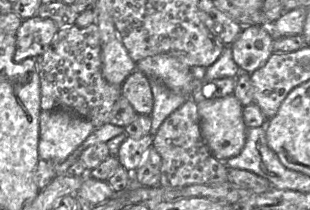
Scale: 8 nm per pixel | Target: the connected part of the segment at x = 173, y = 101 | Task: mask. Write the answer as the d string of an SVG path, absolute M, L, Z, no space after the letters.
M149 79L154 100L153 109L150 114L150 134L155 135L164 120L182 106L190 96L172 91L157 79Z

